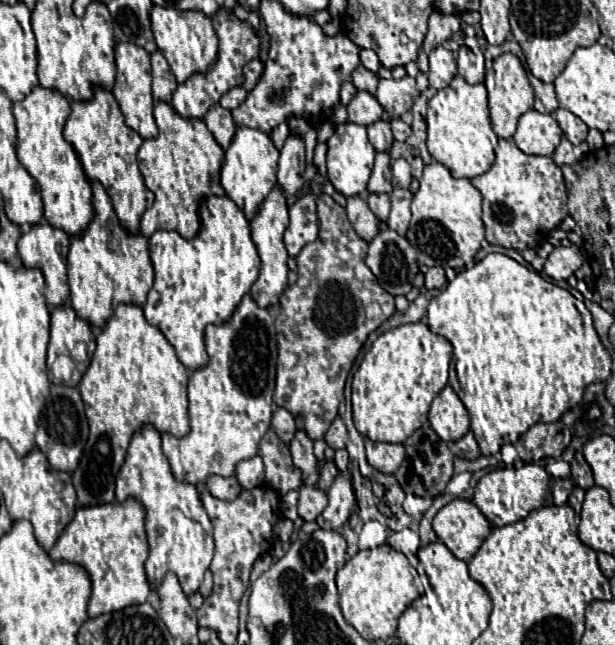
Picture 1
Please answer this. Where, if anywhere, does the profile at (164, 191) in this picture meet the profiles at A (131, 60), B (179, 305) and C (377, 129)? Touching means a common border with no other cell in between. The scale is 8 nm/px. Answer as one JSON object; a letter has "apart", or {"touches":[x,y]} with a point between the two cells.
{"A":{"touches":[155,123]},"B":{"touches":[198,218]},"C":"apart"}

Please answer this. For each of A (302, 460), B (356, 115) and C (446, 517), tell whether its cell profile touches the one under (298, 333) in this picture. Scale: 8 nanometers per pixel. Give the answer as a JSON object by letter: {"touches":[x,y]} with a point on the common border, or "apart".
{"A":{"touches":[308,435]},"B":"apart","C":"apart"}

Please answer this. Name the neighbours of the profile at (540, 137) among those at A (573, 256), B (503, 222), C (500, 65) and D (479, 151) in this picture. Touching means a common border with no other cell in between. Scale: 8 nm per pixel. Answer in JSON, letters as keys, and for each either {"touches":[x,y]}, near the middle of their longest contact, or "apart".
{"A":"apart","B":{"touches":[528,153]},"C":{"touches":[518,119]},"D":"apart"}

